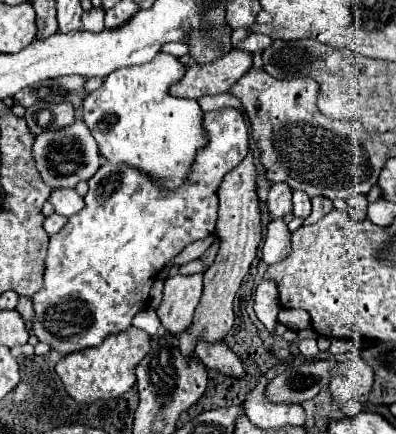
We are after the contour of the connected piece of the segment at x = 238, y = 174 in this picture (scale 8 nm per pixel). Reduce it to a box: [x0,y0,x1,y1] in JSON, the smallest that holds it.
[178,150,262,356]

